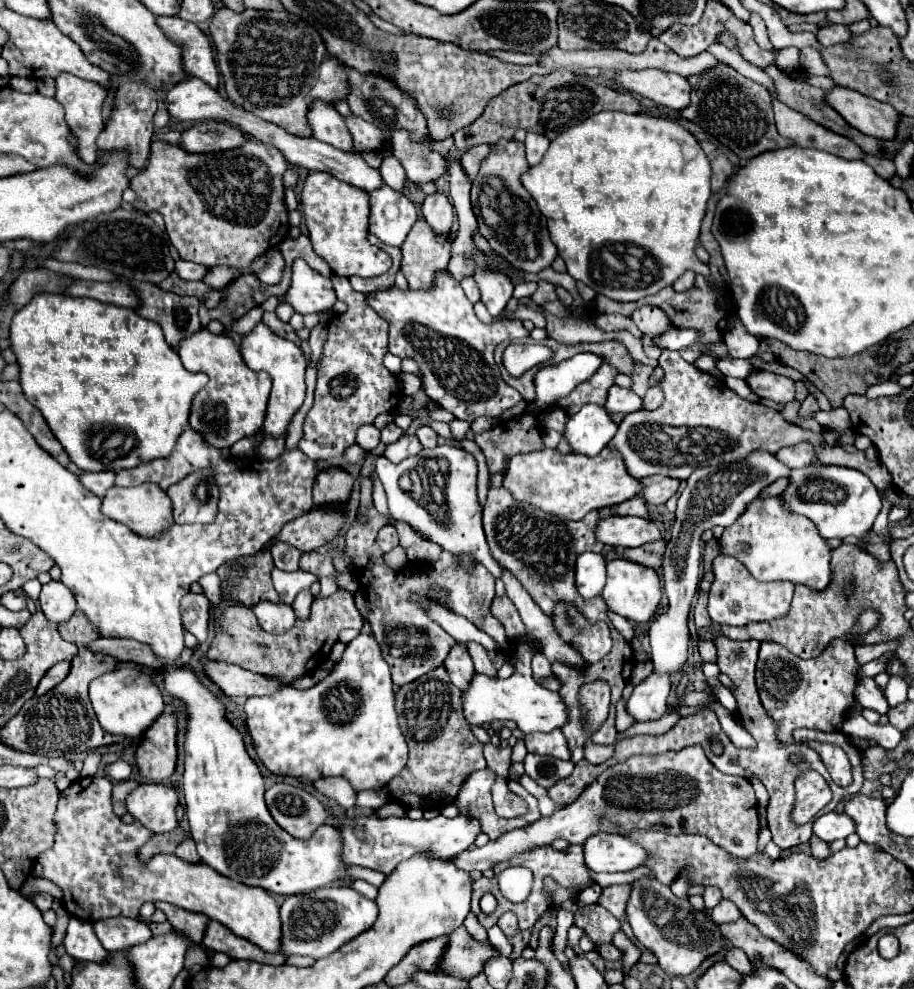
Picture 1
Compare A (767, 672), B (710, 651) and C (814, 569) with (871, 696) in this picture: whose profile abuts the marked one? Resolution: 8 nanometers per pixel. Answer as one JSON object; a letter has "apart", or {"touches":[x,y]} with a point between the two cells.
{"A":{"touches":[853,689]},"B":"apart","C":"apart"}

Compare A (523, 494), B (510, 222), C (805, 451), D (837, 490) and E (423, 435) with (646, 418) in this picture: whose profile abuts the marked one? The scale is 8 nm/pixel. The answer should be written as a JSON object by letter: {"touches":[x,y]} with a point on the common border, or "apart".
{"A":{"touches":[623,462]},"B":"apart","C":{"touches":[798,443]},"D":{"touches":[858,470]},"E":"apart"}

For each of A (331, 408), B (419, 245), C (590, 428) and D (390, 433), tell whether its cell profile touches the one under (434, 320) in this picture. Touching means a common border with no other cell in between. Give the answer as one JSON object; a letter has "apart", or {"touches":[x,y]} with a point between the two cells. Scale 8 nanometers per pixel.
{"A":{"touches":[381,317]},"B":{"touches":[432,281]},"C":"apart","D":"apart"}

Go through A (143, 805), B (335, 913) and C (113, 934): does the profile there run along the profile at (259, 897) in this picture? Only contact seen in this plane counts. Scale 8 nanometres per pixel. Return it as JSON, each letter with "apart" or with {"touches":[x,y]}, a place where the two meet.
{"A":{"touches":[145,826]},"B":{"touches":[280,929]},"C":{"touches":[115,916]}}

